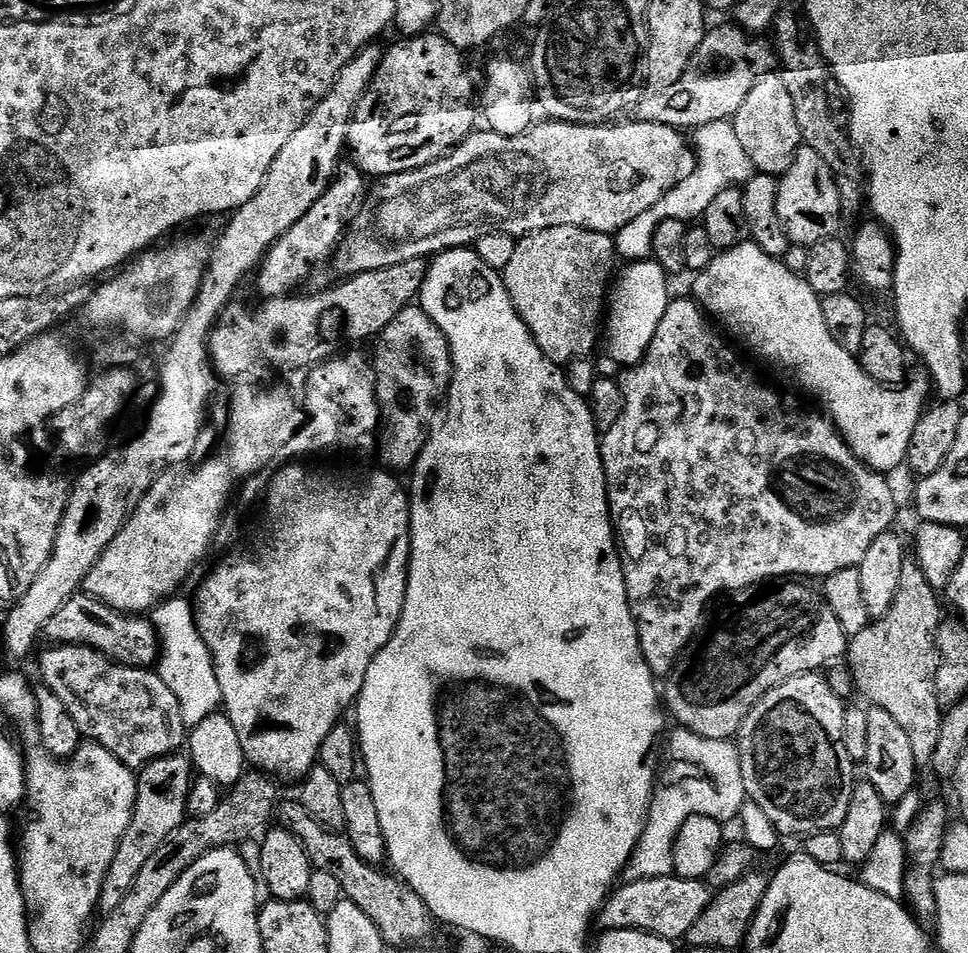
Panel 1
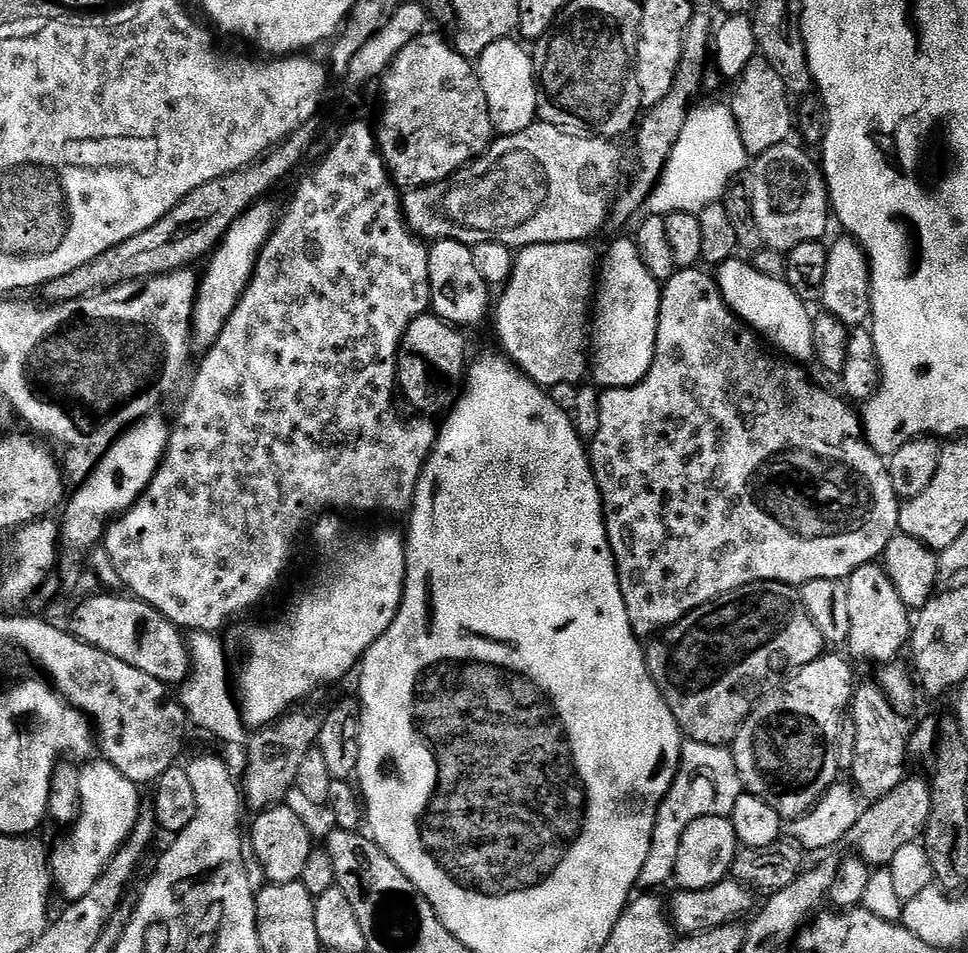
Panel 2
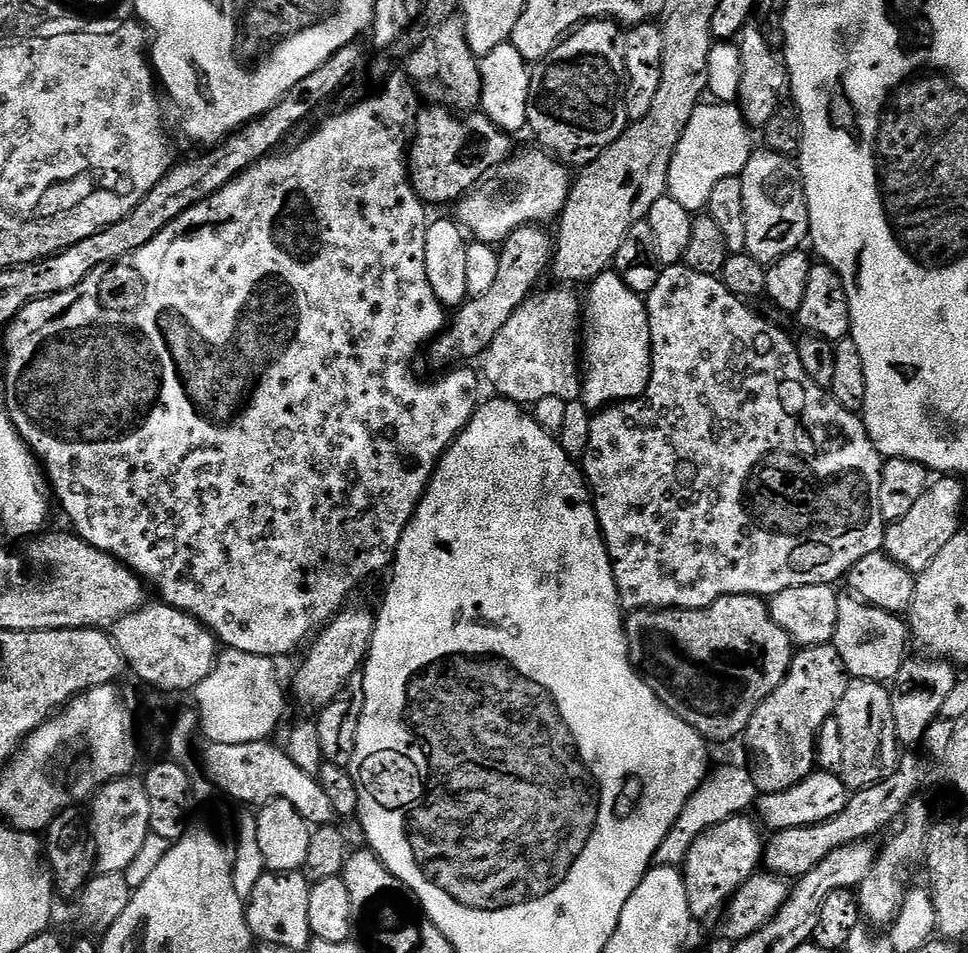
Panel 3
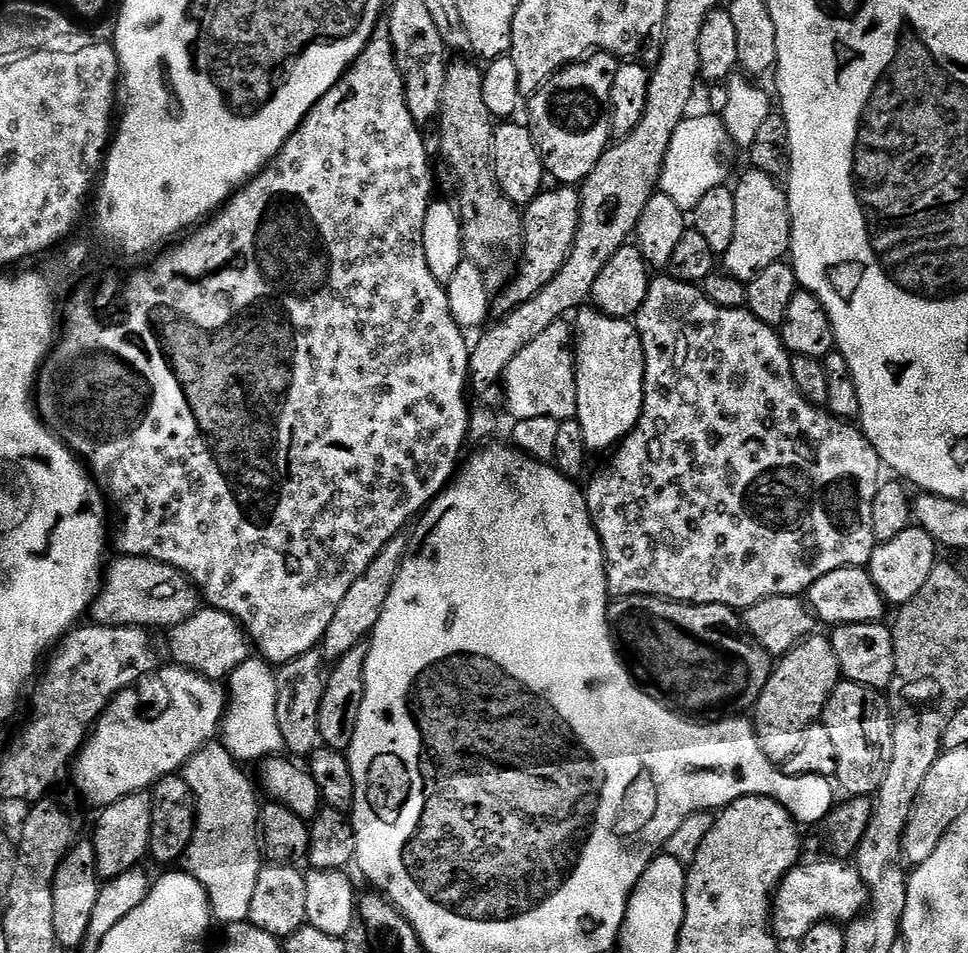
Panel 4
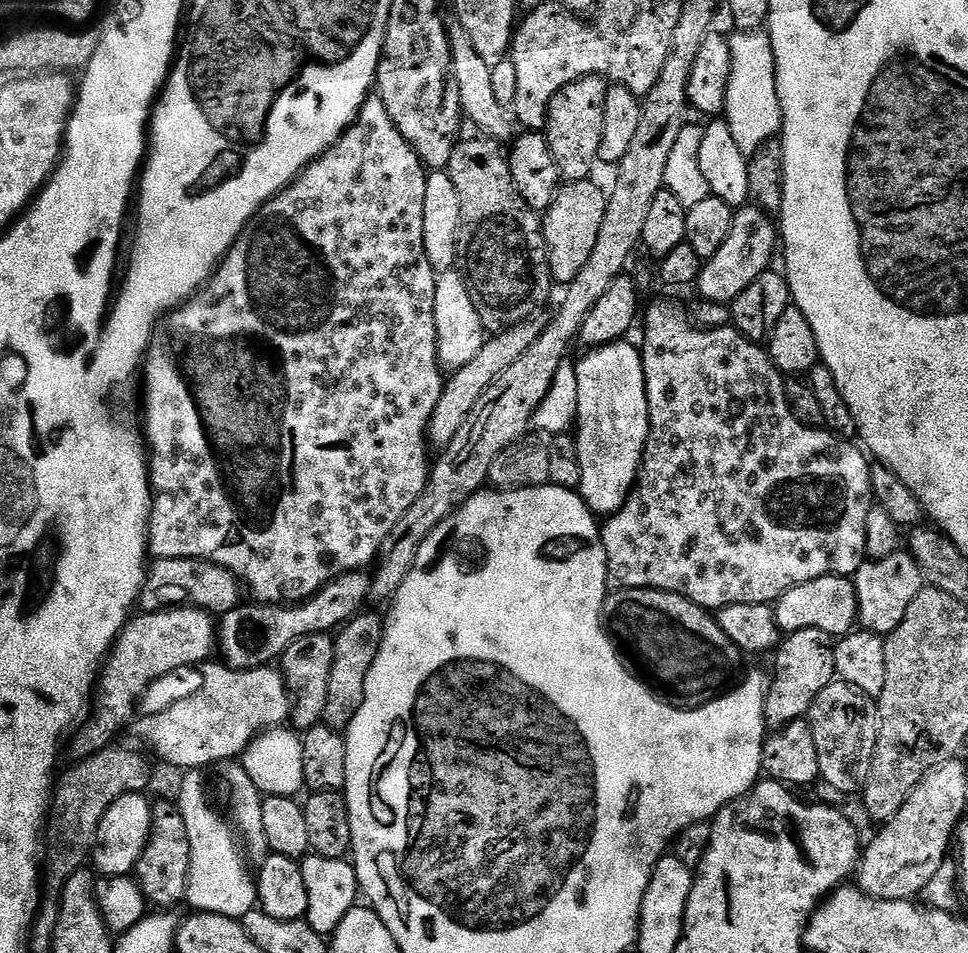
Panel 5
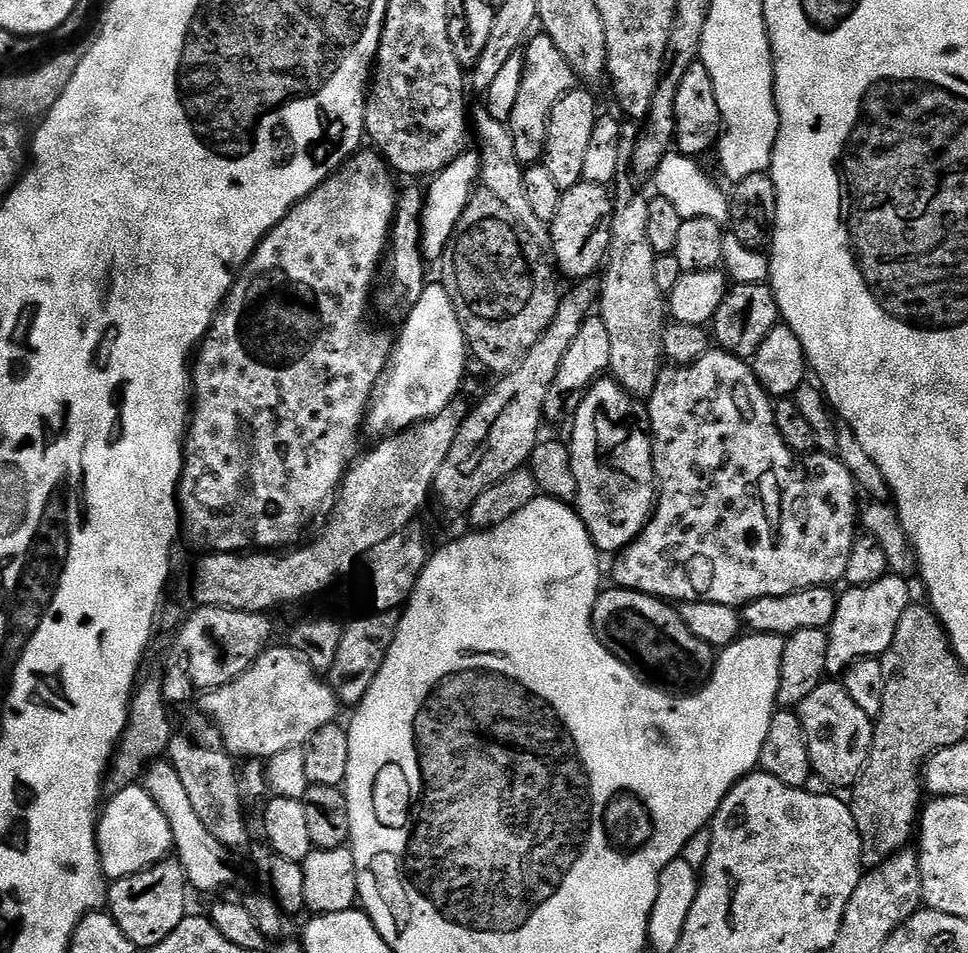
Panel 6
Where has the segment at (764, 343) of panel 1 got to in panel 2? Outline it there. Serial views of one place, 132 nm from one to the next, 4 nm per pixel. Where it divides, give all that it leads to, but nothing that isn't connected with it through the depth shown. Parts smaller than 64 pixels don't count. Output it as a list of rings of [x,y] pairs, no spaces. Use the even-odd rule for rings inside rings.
[[[733,258],[719,265],[714,279],[720,287],[722,298],[738,319],[744,321],[757,337],[773,344],[777,353],[783,354],[789,361],[805,362],[816,355],[814,350],[813,313],[808,312],[809,305],[784,280],[764,277],[753,263],[744,258]],[[765,336],[765,337],[764,337]],[[768,340],[769,341],[768,341]],[[785,352],[785,353],[784,353]]]

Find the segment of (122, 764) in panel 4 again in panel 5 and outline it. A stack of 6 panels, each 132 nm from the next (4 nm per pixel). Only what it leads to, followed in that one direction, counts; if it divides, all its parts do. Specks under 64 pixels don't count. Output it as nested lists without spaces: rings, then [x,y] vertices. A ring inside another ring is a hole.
[[[208,662],[203,665],[204,681],[197,692],[176,700],[165,712],[156,716],[156,724],[148,728],[148,736],[156,747],[157,761],[165,760],[183,770],[204,770],[207,764],[216,764],[219,760],[232,760],[241,755],[255,736],[289,723],[292,714],[292,699],[284,684],[283,675],[275,667],[230,668],[223,662]]]

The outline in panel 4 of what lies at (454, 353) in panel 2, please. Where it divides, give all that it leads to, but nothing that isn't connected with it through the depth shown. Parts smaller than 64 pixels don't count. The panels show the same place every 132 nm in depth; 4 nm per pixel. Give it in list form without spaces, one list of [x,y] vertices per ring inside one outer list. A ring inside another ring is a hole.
[[[556,186],[553,192],[541,191],[539,196],[523,209],[524,217],[524,258],[512,278],[511,284],[494,300],[494,312],[503,318],[527,300],[532,300],[562,270],[566,258],[576,244],[580,229],[580,194],[572,186]]]

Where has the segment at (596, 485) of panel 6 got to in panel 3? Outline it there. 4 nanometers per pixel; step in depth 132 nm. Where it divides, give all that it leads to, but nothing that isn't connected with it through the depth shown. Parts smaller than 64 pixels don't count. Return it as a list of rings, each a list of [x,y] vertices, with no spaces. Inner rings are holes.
[[[609,270],[598,274],[598,278],[587,285],[585,295],[582,300],[582,399],[584,405],[589,410],[603,410],[609,406],[615,406],[626,400],[634,400],[637,396],[643,396],[644,391],[648,389],[648,383],[652,377],[652,334],[650,332],[650,318],[648,317],[648,305],[645,297],[639,292],[630,290],[630,286],[626,286],[626,282],[614,270]]]

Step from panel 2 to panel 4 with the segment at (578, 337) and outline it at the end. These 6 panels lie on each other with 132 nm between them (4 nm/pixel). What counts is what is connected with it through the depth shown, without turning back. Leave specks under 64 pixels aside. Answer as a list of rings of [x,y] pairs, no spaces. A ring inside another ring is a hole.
[[[563,319],[554,322],[554,326],[546,326],[546,330],[542,330],[542,334],[538,334],[538,338],[510,362],[504,372],[503,388],[513,421],[552,418],[563,422],[573,419],[578,410],[573,325]]]

